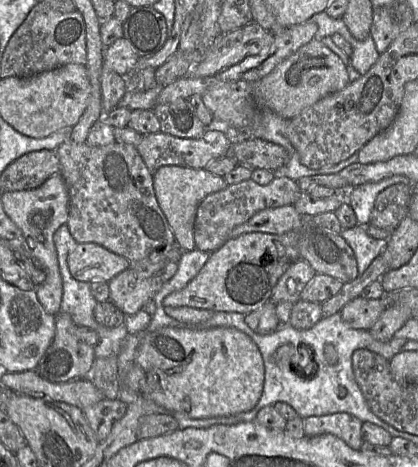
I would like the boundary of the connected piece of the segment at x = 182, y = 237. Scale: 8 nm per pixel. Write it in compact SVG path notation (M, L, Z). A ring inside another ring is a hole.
M166 165L160 167L153 174L153 186L156 199L174 233L177 245L183 251L196 249L194 241L194 223L199 204L206 196L223 190L227 185L223 177L214 175L205 168L194 169Z

